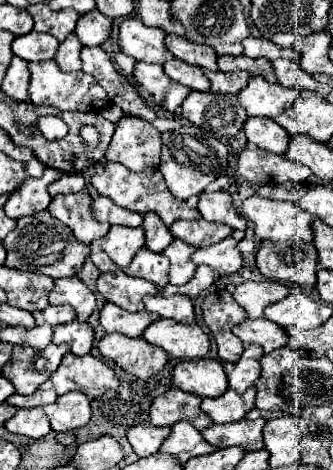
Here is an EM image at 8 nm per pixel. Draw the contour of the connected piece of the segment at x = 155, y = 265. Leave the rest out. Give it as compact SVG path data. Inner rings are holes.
M140 248L132 262L124 268L124 274L152 280L156 282L158 290L162 290L168 284L168 258L164 254L154 254L148 248Z

